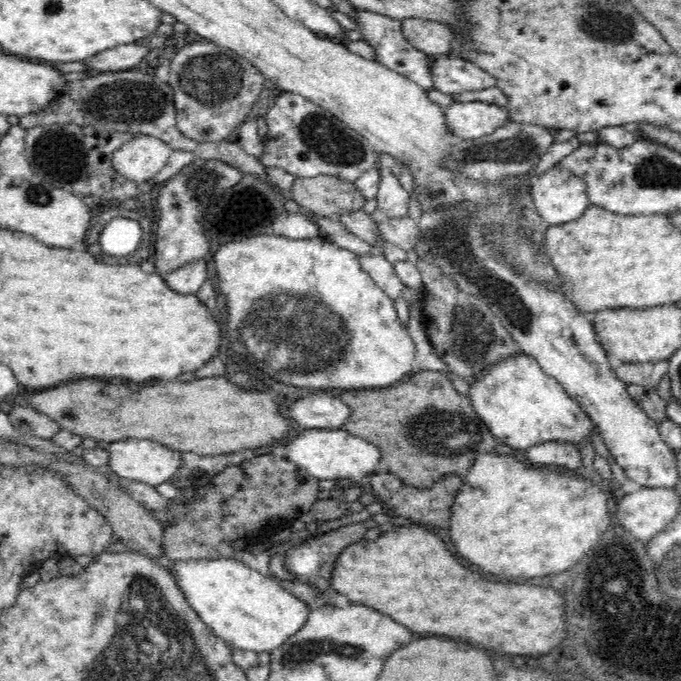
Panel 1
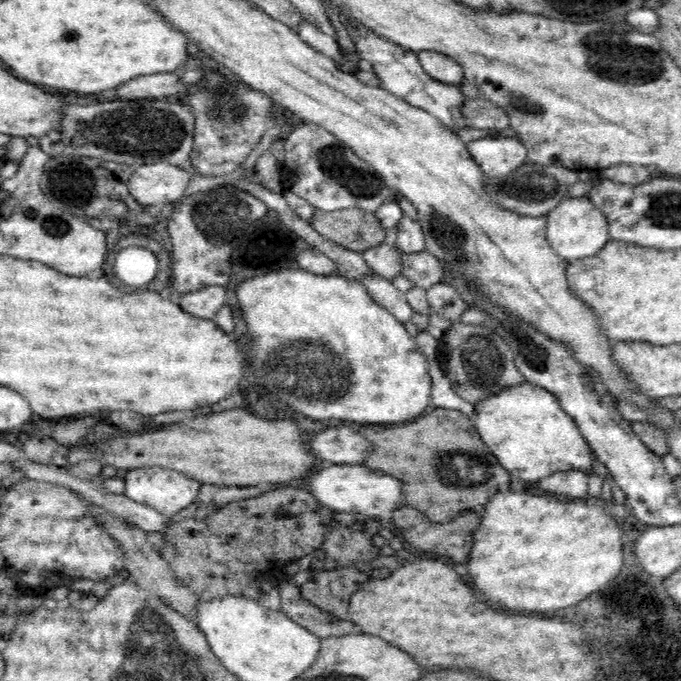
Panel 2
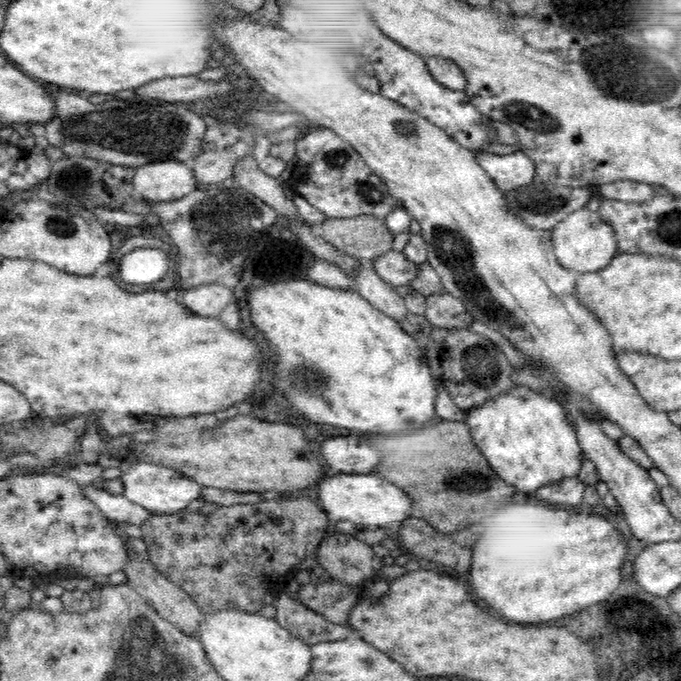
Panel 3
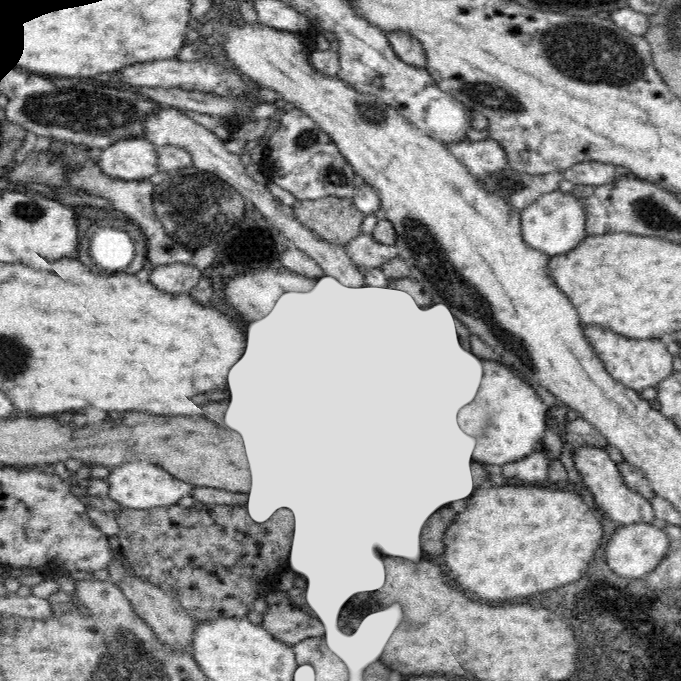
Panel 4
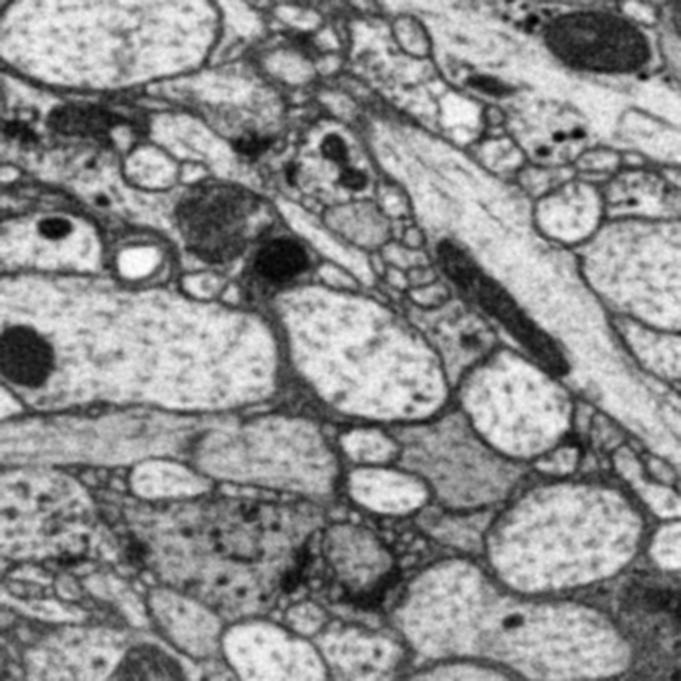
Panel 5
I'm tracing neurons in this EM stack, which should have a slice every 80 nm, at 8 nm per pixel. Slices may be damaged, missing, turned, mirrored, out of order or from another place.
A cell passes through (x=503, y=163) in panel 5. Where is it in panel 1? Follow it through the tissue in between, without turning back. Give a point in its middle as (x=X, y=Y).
(x=473, y=120)

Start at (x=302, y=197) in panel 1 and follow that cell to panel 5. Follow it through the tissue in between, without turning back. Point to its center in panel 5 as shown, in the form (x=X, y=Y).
(x=363, y=224)

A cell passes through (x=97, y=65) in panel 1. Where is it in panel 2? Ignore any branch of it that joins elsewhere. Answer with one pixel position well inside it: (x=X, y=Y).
(x=159, y=85)

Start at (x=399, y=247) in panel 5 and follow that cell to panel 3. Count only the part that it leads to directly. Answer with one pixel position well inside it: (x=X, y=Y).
(x=396, y=271)

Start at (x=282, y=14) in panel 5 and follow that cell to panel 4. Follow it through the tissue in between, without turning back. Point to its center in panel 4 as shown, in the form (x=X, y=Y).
(x=270, y=11)

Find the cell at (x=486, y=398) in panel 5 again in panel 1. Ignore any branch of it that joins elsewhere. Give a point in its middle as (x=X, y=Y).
(x=523, y=407)

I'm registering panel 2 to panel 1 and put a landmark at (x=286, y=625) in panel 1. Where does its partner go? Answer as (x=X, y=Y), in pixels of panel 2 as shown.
(x=292, y=657)

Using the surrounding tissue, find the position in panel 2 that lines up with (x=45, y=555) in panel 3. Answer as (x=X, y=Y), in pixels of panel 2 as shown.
(x=53, y=558)

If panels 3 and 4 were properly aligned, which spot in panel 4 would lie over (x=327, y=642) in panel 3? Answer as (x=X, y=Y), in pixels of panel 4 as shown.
(x=307, y=640)

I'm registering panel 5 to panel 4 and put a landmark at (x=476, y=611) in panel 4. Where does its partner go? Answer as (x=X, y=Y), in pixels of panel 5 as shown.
(x=509, y=612)

